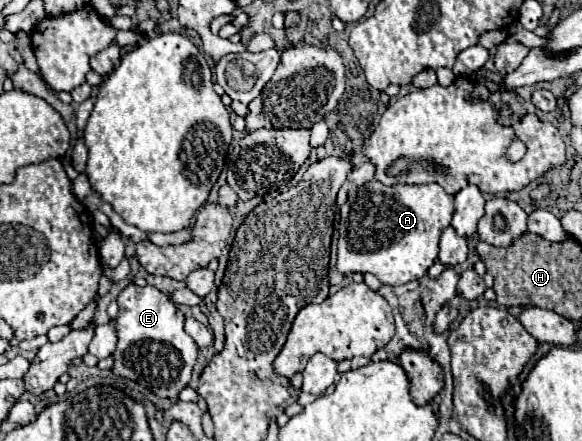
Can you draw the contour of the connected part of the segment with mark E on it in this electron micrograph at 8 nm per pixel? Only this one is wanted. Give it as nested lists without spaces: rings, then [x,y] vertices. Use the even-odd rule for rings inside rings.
[[[126,286],[118,296],[118,346],[114,352],[114,372],[144,384],[160,398],[176,400],[178,392],[188,386],[198,356],[198,346],[184,332],[184,314],[166,294],[154,286]]]

